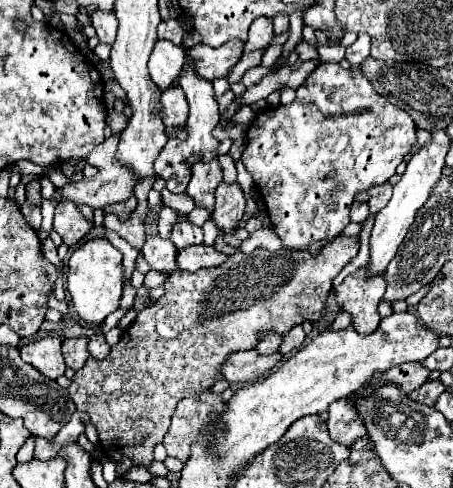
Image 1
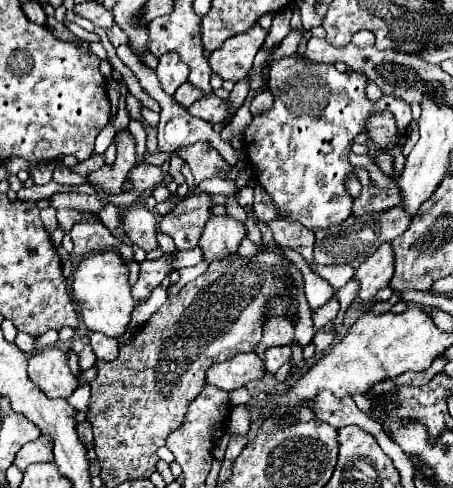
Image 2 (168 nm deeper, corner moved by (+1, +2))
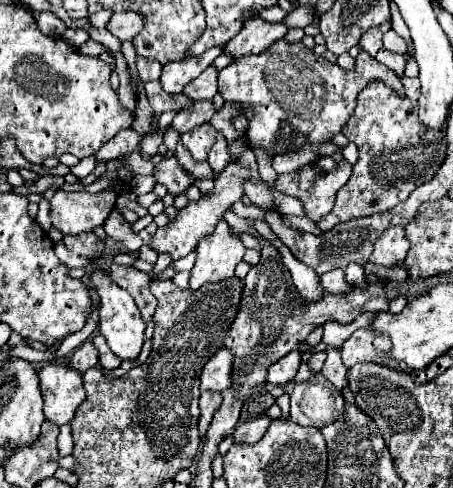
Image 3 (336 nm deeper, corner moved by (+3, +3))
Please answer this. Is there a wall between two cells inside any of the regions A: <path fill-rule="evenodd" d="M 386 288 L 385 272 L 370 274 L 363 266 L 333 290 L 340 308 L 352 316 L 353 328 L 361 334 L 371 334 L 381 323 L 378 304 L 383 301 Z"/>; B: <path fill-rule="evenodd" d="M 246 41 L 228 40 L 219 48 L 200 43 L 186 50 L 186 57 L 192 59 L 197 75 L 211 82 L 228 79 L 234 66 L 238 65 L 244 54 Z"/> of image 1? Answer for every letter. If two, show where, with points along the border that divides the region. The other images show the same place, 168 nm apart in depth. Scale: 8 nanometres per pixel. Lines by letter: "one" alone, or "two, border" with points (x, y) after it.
A: one
B: one

